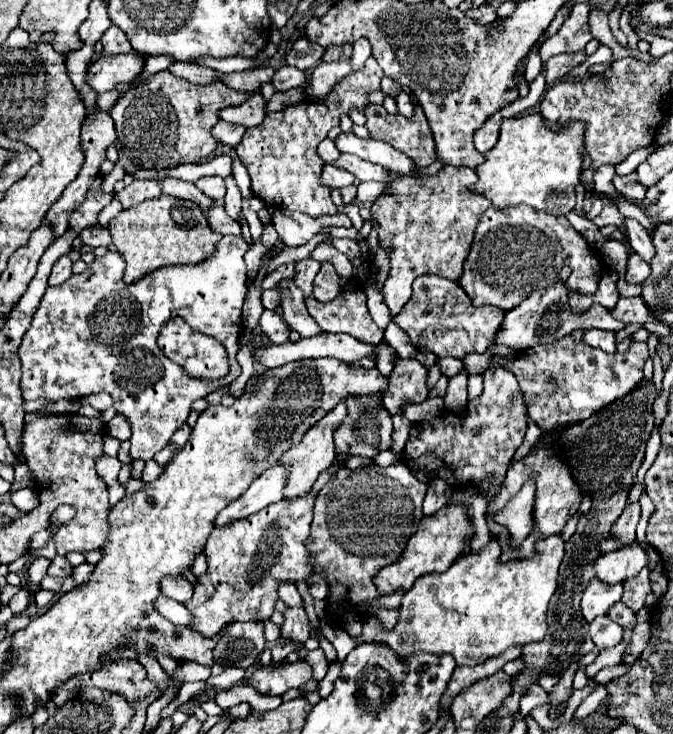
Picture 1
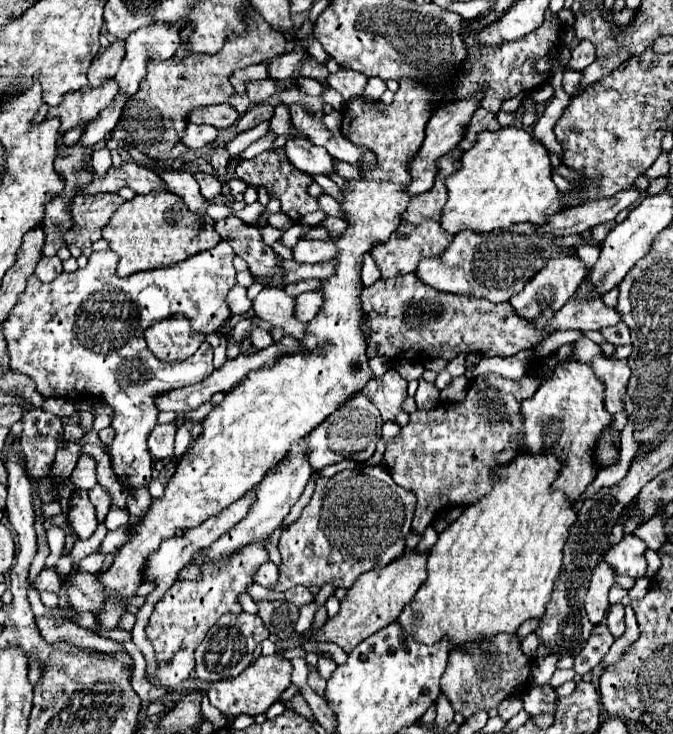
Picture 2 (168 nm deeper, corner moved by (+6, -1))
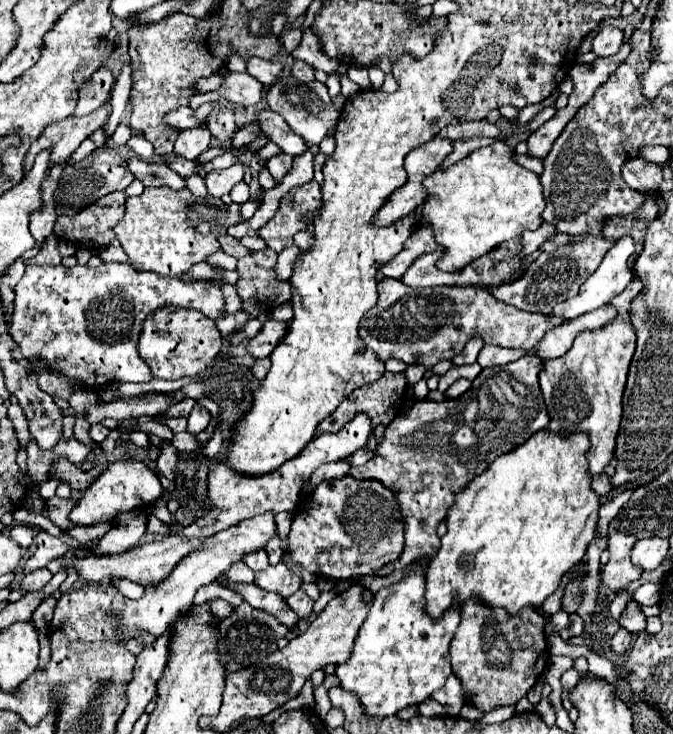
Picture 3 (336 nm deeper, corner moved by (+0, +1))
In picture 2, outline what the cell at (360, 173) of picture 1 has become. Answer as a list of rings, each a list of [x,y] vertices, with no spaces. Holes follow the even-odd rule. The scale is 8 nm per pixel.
[[[294,137],[292,141],[288,141],[284,149],[286,149],[288,161],[296,169],[310,175],[324,175],[324,177],[336,175],[336,159],[330,157],[326,149],[316,147],[310,141],[300,139],[300,137]]]

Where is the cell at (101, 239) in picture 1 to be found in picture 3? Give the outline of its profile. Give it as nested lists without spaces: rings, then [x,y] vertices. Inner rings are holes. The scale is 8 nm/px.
[[[116,191],[82,209],[74,217],[58,217],[54,233],[58,239],[86,249],[100,249],[116,239],[112,231],[124,215],[126,195]]]

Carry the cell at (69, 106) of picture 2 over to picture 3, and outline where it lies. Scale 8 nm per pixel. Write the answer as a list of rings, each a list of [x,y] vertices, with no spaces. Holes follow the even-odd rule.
[[[108,105],[92,111],[86,117],[68,117],[58,123],[52,123],[44,129],[44,133],[32,143],[24,157],[24,171],[32,167],[34,157],[40,151],[52,151],[52,165],[60,165],[68,161],[68,157],[80,147],[80,143],[90,137],[96,129],[102,129],[108,119]]]

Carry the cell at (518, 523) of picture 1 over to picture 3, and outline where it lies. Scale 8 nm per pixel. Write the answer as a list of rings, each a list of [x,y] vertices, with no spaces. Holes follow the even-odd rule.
[[[544,429],[538,431],[536,435],[532,435],[524,445],[516,447],[514,451],[500,455],[482,475],[478,475],[476,479],[470,481],[470,485],[460,491],[452,503],[452,507],[448,507],[446,511],[446,535],[442,537],[442,547],[440,551],[432,557],[430,565],[428,565],[428,575],[426,575],[426,611],[430,617],[438,619],[450,605],[452,605],[452,597],[458,595],[460,603],[466,603],[470,597],[482,599],[482,603],[486,603],[488,607],[504,607],[508,613],[518,613],[520,609],[532,605],[532,607],[540,607],[544,603],[544,599],[548,595],[552,595],[556,591],[556,587],[560,585],[562,575],[574,567],[576,563],[580,563],[586,555],[588,545],[594,539],[594,531],[596,531],[596,523],[598,523],[598,509],[600,509],[600,495],[596,495],[590,487],[592,477],[588,475],[588,459],[586,459],[586,451],[588,451],[590,443],[588,443],[588,435],[584,433],[572,433],[570,437],[562,437],[562,435],[552,435],[552,431]]]

